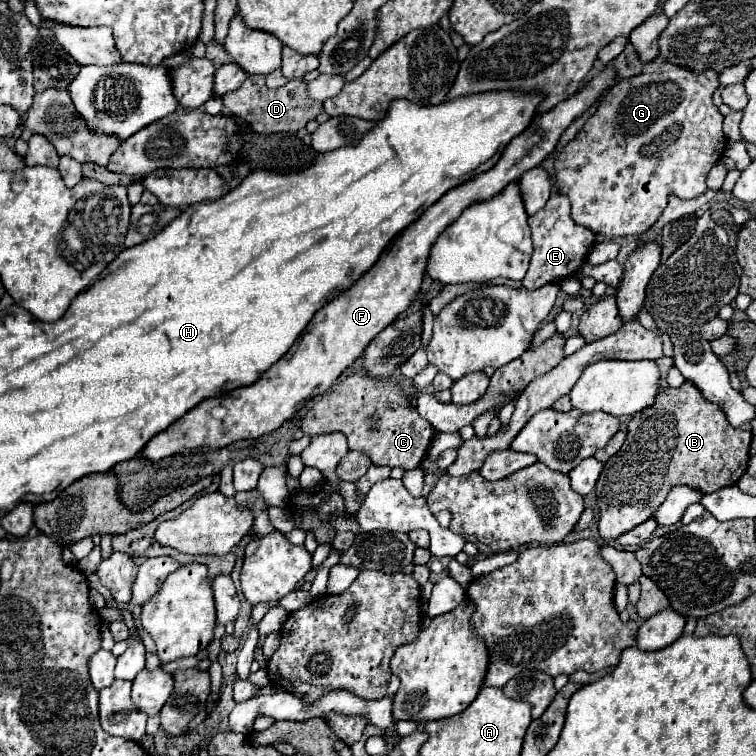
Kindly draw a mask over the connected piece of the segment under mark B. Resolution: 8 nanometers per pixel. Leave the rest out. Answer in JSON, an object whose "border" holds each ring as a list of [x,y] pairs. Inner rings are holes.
{"border":[[[684,381],[684,385],[680,385],[678,389],[666,387],[664,391],[660,391],[656,395],[656,401],[648,409],[634,413],[626,435],[628,437],[620,447],[620,453],[616,453],[604,463],[604,469],[596,483],[596,497],[600,509],[598,531],[600,537],[606,541],[618,539],[622,533],[650,519],[656,513],[656,509],[664,503],[666,495],[674,485],[682,483],[704,493],[714,493],[716,489],[736,485],[746,473],[750,461],[750,427],[732,427],[726,421],[724,411],[718,409],[718,405],[706,401],[706,397],[700,393],[700,389],[696,389],[696,385],[692,385],[692,381]]]}

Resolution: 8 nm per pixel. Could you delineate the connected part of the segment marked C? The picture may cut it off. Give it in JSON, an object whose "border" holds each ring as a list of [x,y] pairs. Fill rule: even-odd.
{"border":[[[356,373],[336,383],[314,403],[302,419],[302,431],[308,435],[342,431],[348,437],[350,451],[366,453],[374,465],[414,469],[428,455],[434,429],[418,415],[418,411],[410,409],[406,391],[402,391],[400,383],[370,379]],[[370,419],[376,421],[374,427],[370,425]]]}

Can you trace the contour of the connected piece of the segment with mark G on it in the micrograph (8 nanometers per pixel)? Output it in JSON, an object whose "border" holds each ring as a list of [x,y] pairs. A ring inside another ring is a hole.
{"border":[[[656,57],[656,61],[650,61],[648,65],[644,65],[644,71],[636,77],[630,79],[622,79],[618,81],[598,103],[594,115],[588,117],[588,121],[584,123],[584,127],[578,131],[578,135],[564,145],[560,157],[554,163],[554,177],[556,177],[556,189],[560,195],[566,195],[570,199],[572,205],[572,219],[578,225],[586,225],[588,229],[592,229],[596,235],[604,235],[604,237],[626,237],[626,235],[640,235],[644,231],[648,231],[658,217],[662,215],[662,211],[668,205],[668,199],[674,195],[678,199],[694,199],[700,193],[706,191],[706,175],[708,171],[716,165],[716,161],[722,157],[724,149],[726,149],[726,139],[722,133],[722,115],[720,111],[712,105],[712,93],[718,87],[718,73],[712,69],[704,69],[704,73],[692,73],[690,69],[680,69],[680,65],[672,65],[668,61],[660,61],[660,57]]]}

